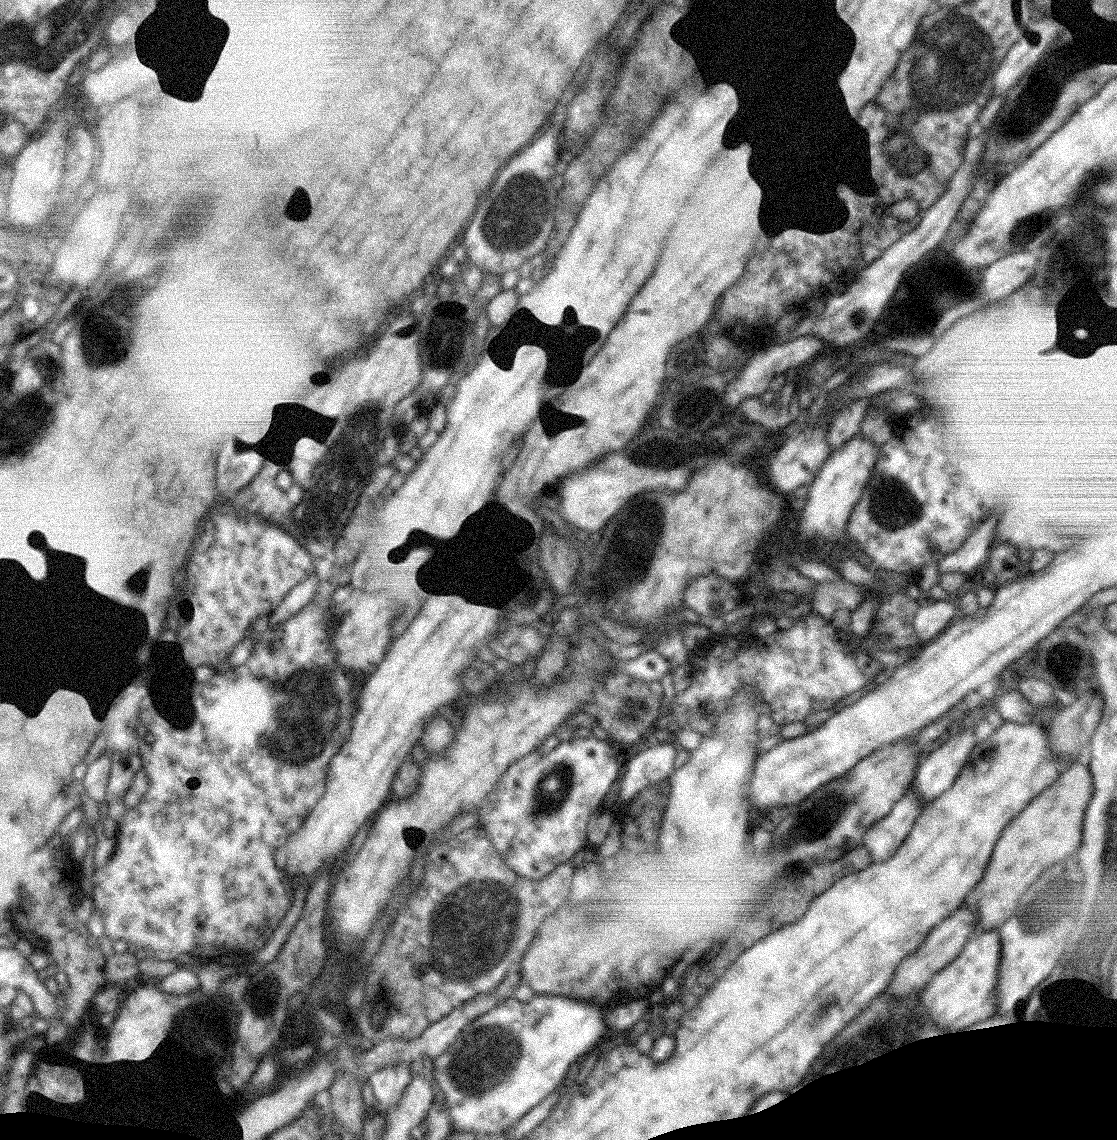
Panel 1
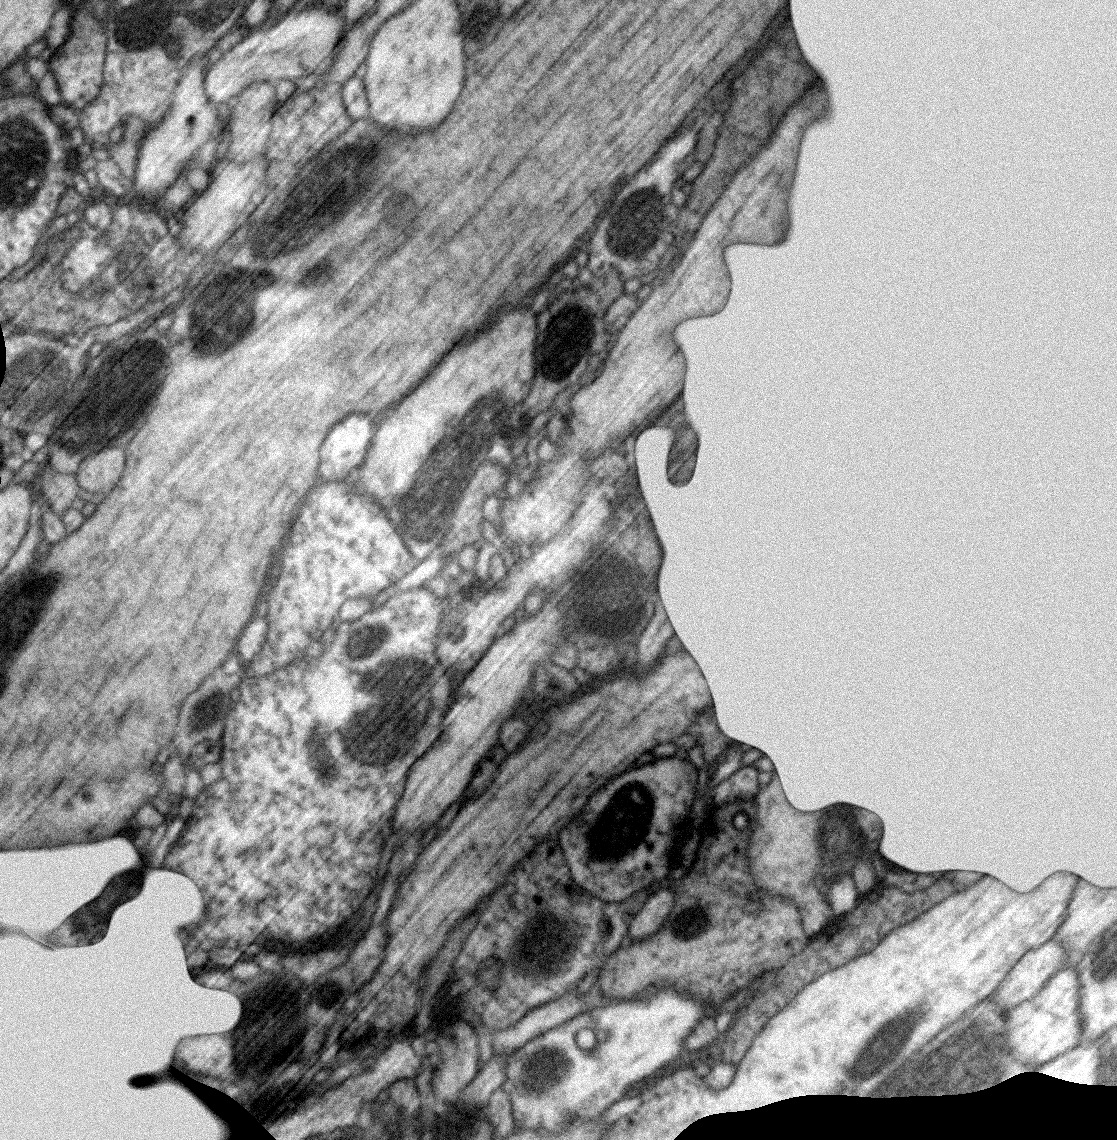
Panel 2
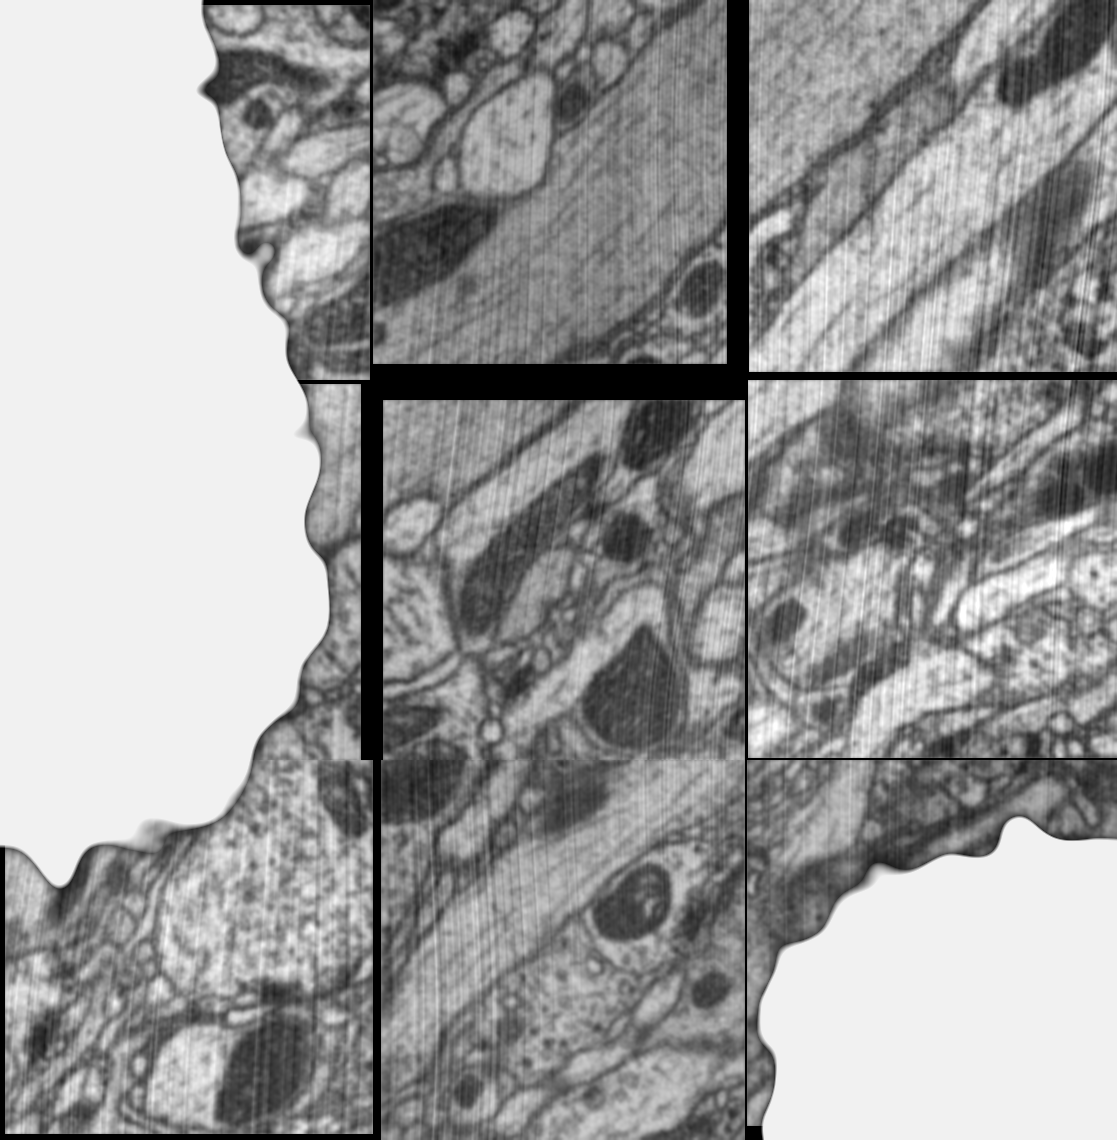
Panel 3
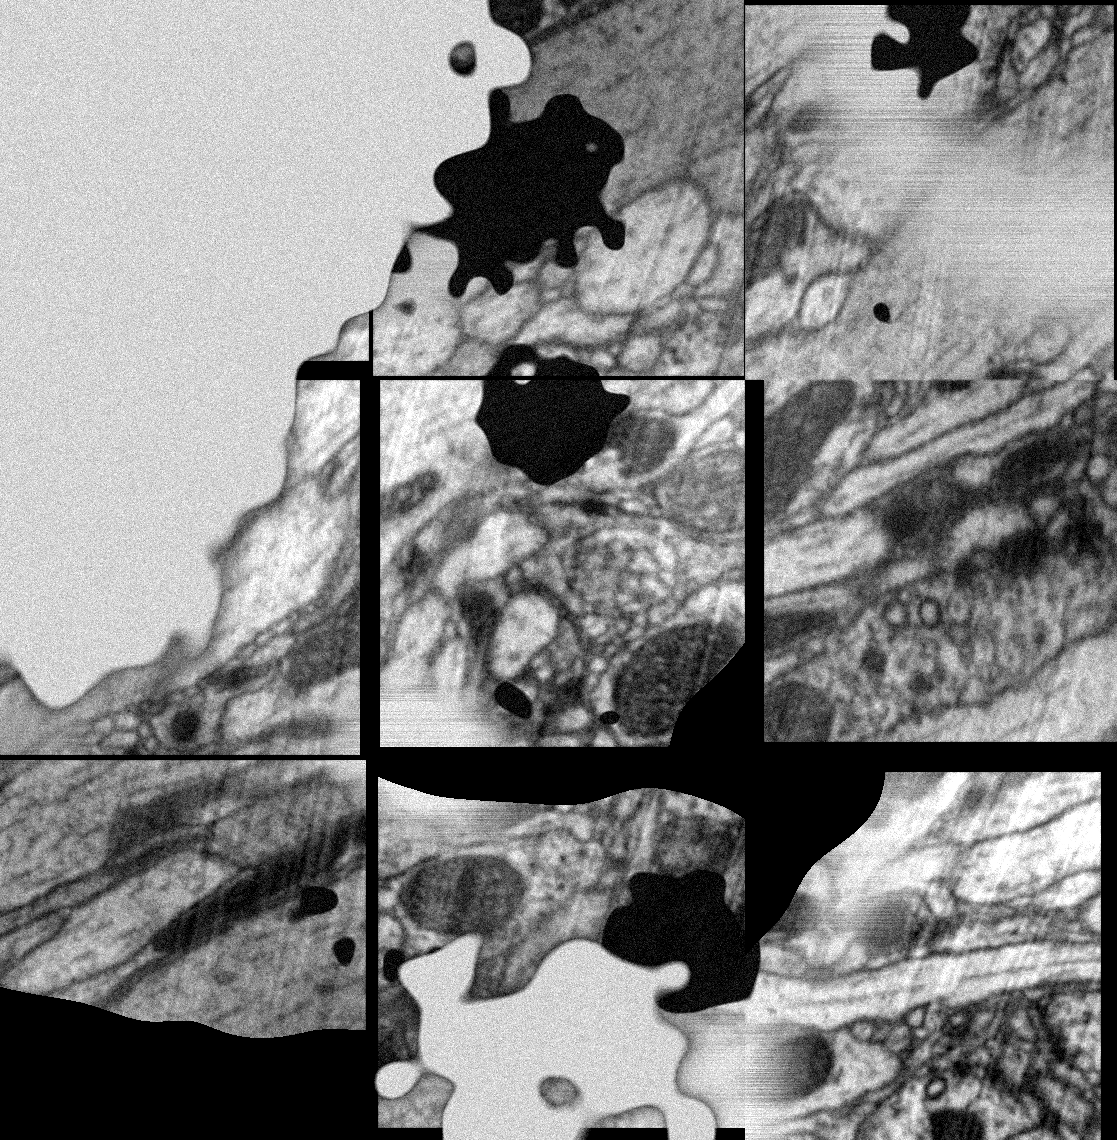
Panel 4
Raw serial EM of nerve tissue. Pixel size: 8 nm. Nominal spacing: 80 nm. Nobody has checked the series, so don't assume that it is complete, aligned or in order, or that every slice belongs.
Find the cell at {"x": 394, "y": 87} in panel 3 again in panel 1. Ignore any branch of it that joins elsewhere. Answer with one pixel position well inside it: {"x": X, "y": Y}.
{"x": 125, "y": 76}

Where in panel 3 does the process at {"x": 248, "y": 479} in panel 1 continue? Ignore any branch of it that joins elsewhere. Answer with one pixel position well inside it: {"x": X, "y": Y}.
{"x": 413, "y": 520}

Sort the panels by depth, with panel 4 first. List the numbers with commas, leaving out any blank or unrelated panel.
4, 1, 2, 3

